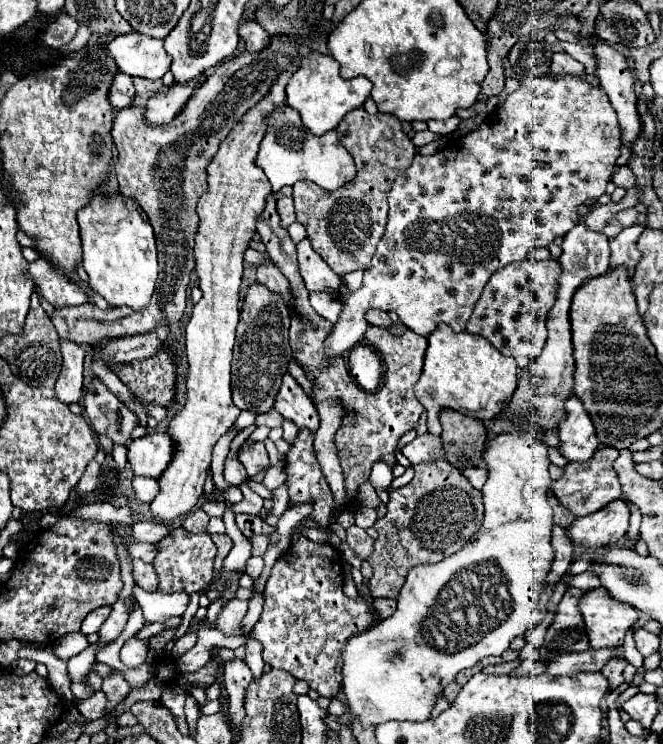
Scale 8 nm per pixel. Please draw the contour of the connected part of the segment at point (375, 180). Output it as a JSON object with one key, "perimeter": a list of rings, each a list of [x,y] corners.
{"perimeter":[[[365,108],[351,110],[337,126],[339,142],[355,158],[357,176],[335,192],[319,188],[315,182],[297,182],[293,186],[297,222],[307,228],[307,238],[313,250],[329,264],[335,274],[347,274],[357,268],[367,268],[387,224],[387,194],[395,176],[405,170],[415,148],[403,132],[397,116],[369,114]]]}

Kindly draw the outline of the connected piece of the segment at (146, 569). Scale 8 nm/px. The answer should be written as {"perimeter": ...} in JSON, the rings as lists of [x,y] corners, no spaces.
{"perimeter":[[[133,558],[131,560],[131,566],[133,566],[133,576],[135,576],[135,582],[145,588],[147,592],[155,592],[157,590],[157,574],[153,570],[153,564],[147,564],[143,560],[137,560]]]}

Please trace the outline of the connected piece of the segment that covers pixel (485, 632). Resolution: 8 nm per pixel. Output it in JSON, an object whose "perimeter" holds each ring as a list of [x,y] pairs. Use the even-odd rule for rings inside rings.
{"perimeter":[[[521,418],[517,420],[517,424],[523,424],[525,432],[521,432],[521,434],[499,434],[499,436],[495,436],[487,442],[487,448],[483,452],[483,460],[487,462],[487,468],[489,468],[489,480],[485,482],[485,486],[481,490],[483,492],[483,504],[485,504],[485,518],[483,518],[483,524],[481,524],[479,532],[475,532],[473,538],[469,540],[469,544],[463,550],[459,550],[457,554],[453,554],[453,556],[449,556],[449,558],[445,558],[437,564],[417,564],[417,566],[413,566],[407,574],[407,580],[405,580],[401,592],[399,592],[395,614],[389,616],[387,620],[381,620],[381,622],[373,624],[373,628],[369,628],[367,632],[357,634],[357,636],[347,640],[347,644],[341,652],[341,658],[343,658],[341,690],[343,690],[345,700],[347,700],[347,710],[351,712],[353,718],[361,720],[363,728],[369,728],[369,726],[375,726],[377,722],[387,722],[387,720],[413,720],[413,722],[427,720],[431,716],[433,706],[443,696],[445,686],[449,686],[463,668],[473,668],[485,656],[503,654],[509,648],[513,638],[525,636],[531,628],[535,628],[541,622],[543,614],[539,610],[539,596],[545,588],[547,574],[551,572],[551,564],[555,560],[555,550],[551,546],[553,508],[547,502],[547,490],[549,490],[549,484],[551,484],[549,470],[547,470],[549,468],[549,456],[547,456],[547,446],[541,440],[543,428],[537,422],[523,422]]]}

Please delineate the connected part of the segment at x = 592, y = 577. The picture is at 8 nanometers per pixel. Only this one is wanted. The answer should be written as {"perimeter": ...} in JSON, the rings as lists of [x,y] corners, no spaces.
{"perimeter":[[[586,571],[579,575],[571,577],[569,581],[570,588],[578,588],[582,590],[589,590],[591,588],[598,588],[601,586],[600,579],[592,572]]]}

